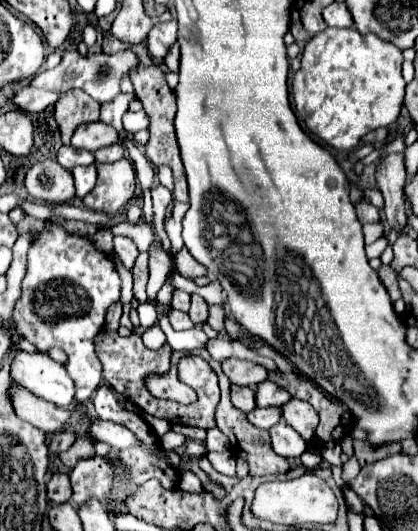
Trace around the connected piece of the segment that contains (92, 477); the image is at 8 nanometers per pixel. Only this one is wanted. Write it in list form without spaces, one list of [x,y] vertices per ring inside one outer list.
[[[92,457],[80,461],[72,471],[70,471],[70,481],[72,481],[72,501],[74,505],[84,503],[88,495],[96,495],[108,511],[116,511],[110,505],[110,489],[112,489],[112,477],[114,477],[114,467],[108,465],[104,457]]]

